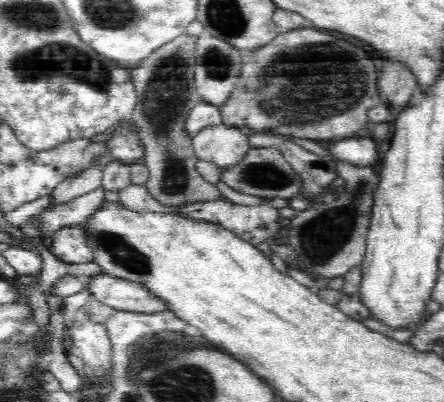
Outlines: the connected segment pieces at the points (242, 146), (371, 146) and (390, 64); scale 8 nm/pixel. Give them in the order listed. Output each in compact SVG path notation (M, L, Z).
M222 123L200 130L192 137L192 145L199 160L212 162L223 169L240 162L252 149L248 136Z
M373 138L364 139L342 139L342 142L330 144L324 142L324 146L328 148L334 159L350 162L360 167L371 167L376 164L379 158L379 150L377 142Z
M384 60L379 71L378 88L385 104L394 113L406 109L418 85L411 70L403 62Z

